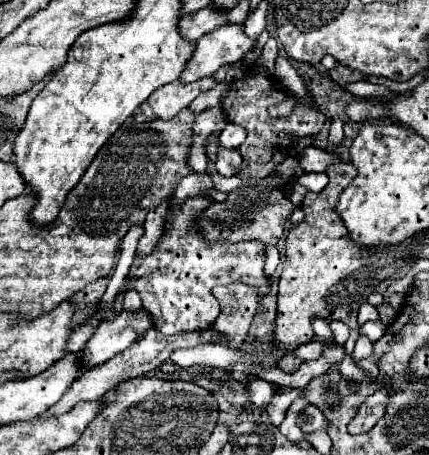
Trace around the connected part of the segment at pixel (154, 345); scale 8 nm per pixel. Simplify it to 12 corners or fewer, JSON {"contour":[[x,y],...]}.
{"contour":[[213,328],[139,342],[83,372],[43,416],[99,400],[119,382],[145,376],[173,350],[221,340]]}

